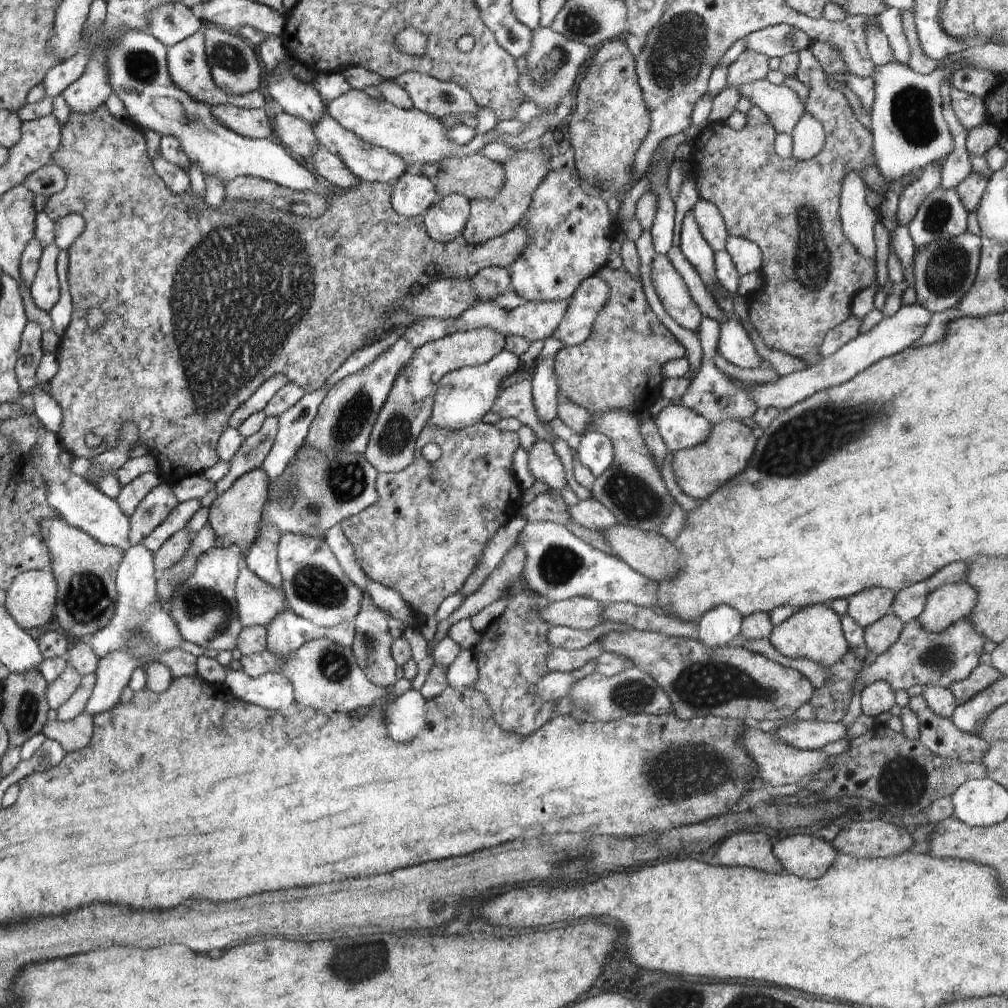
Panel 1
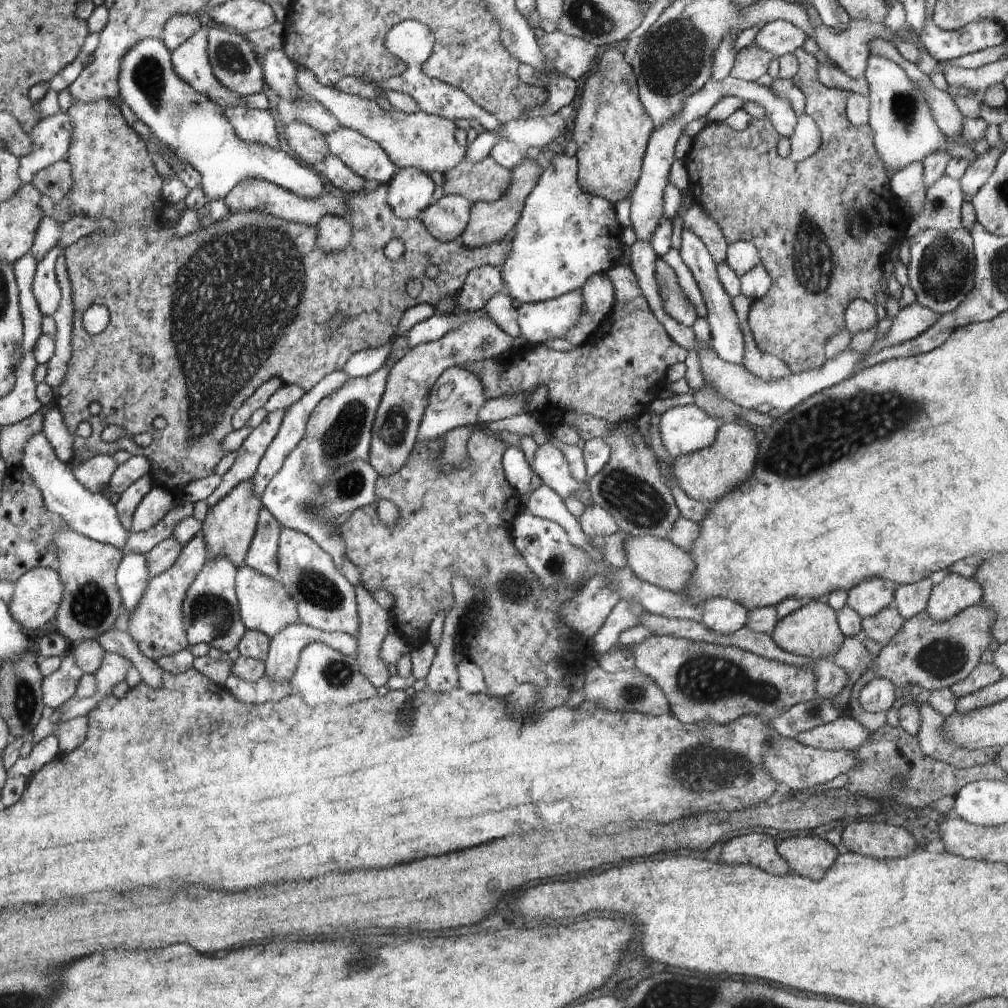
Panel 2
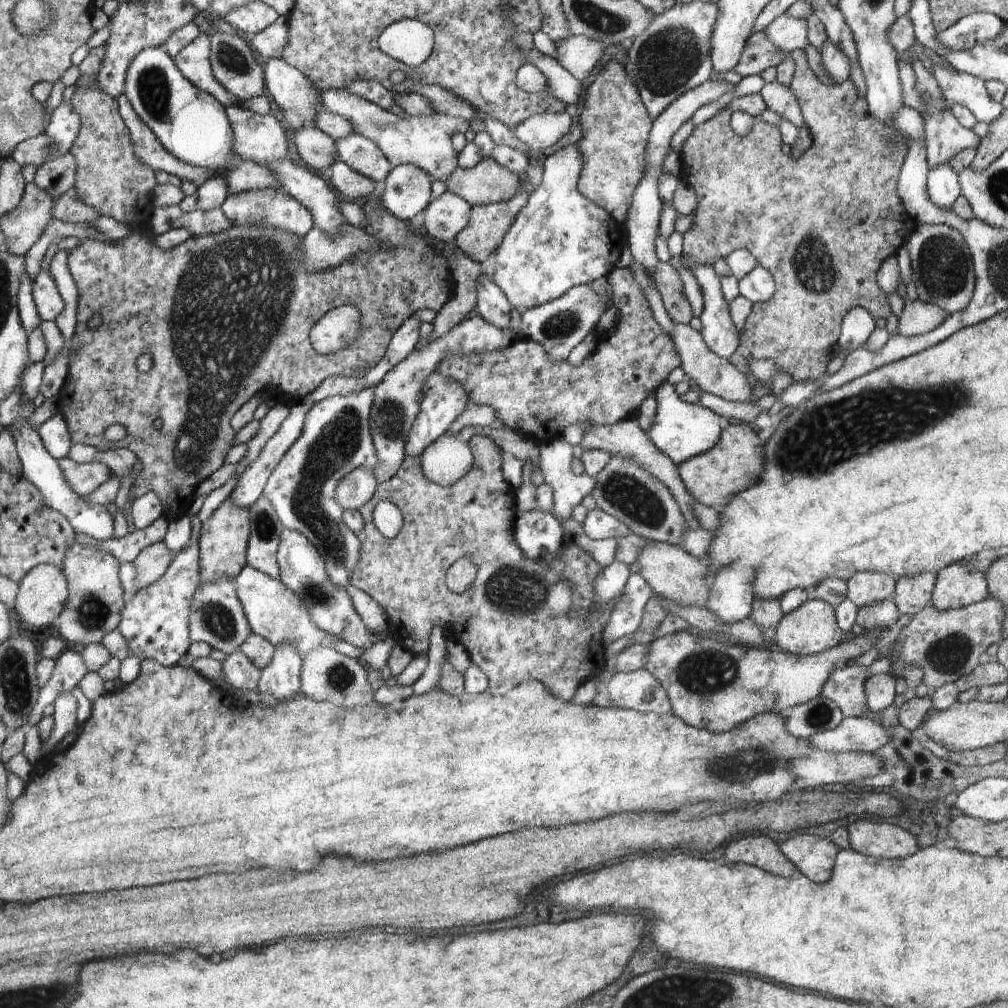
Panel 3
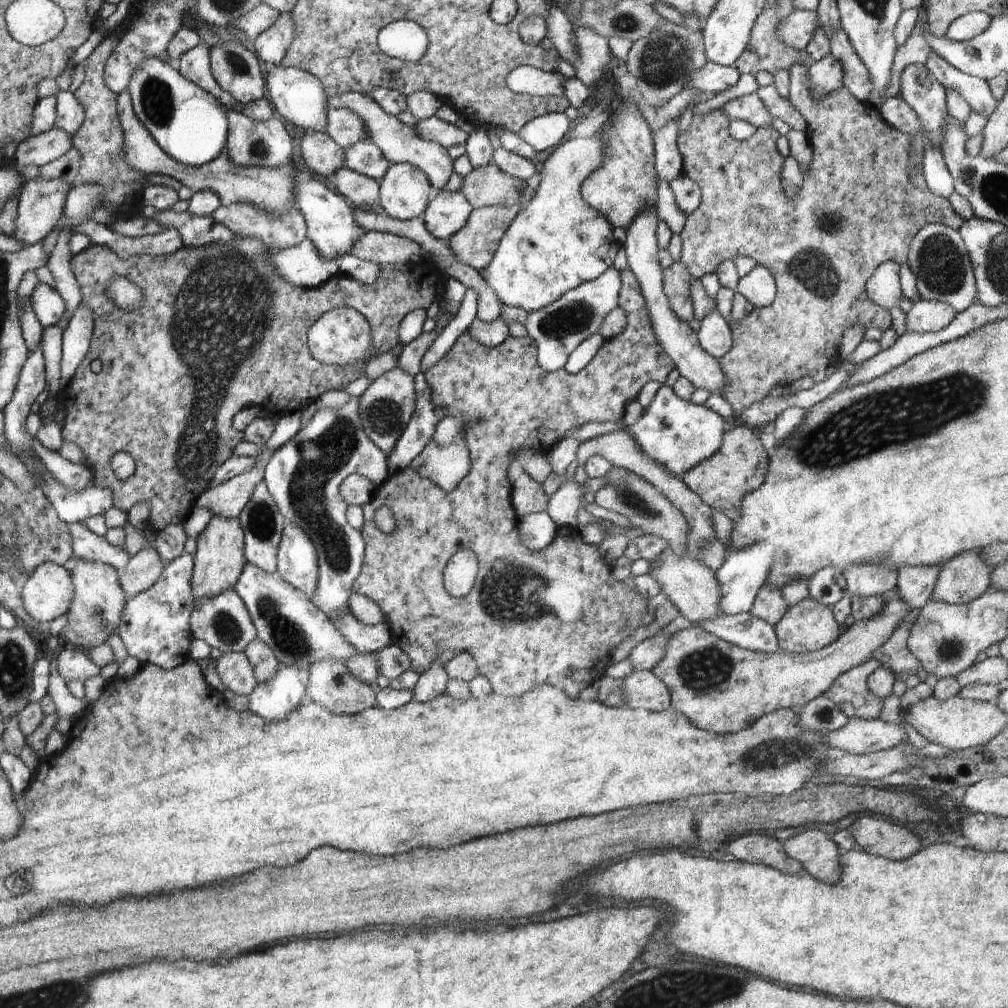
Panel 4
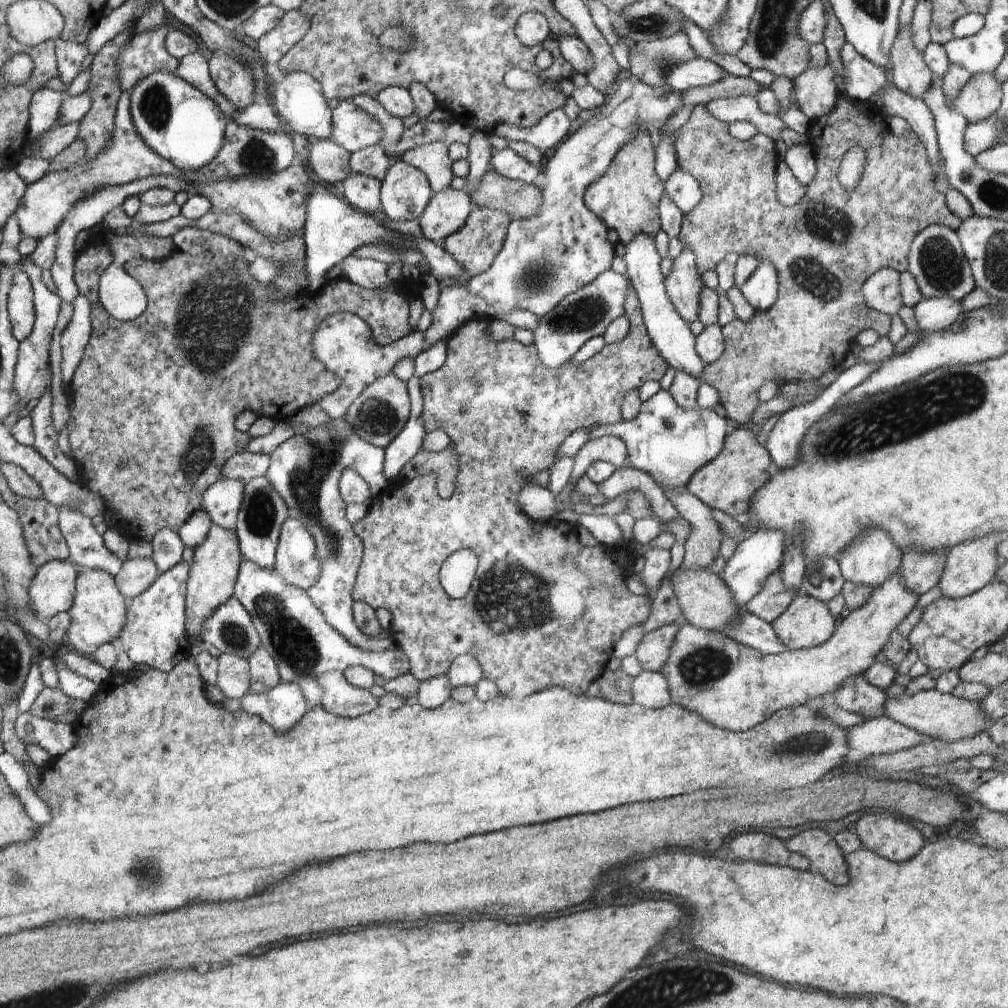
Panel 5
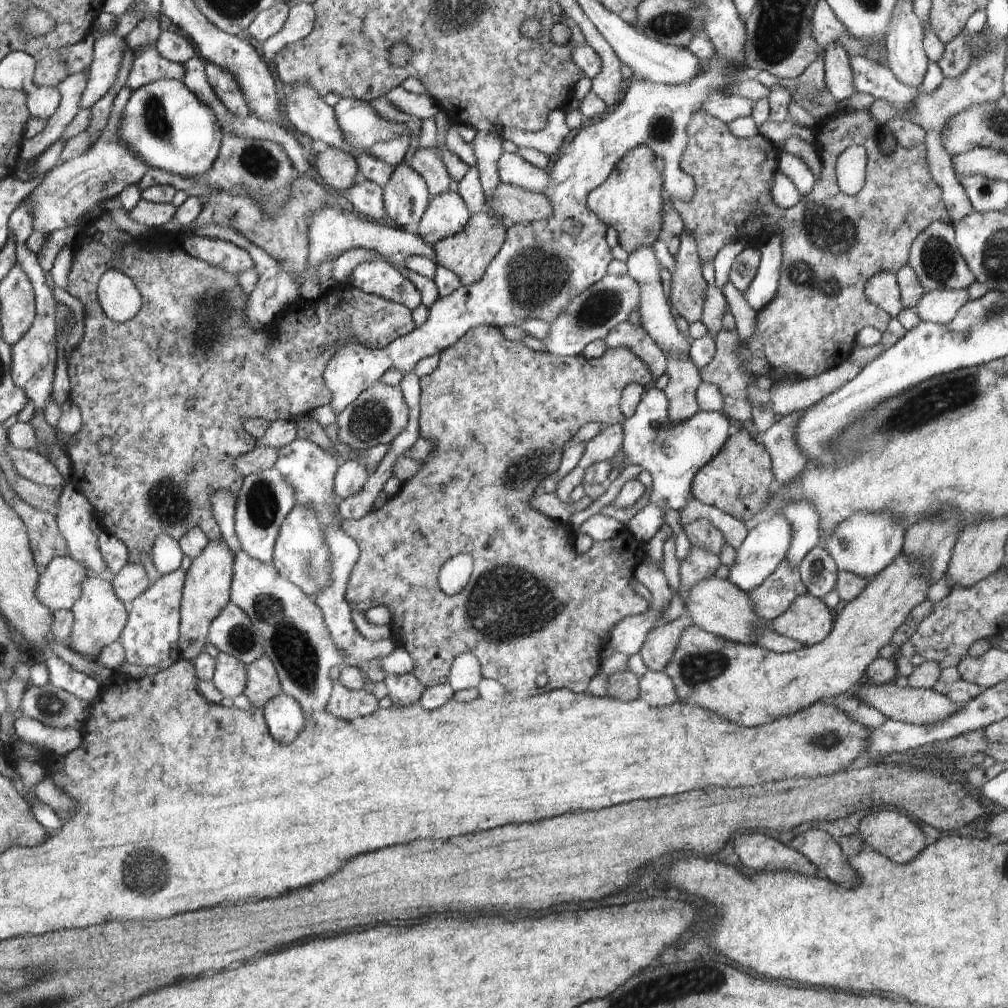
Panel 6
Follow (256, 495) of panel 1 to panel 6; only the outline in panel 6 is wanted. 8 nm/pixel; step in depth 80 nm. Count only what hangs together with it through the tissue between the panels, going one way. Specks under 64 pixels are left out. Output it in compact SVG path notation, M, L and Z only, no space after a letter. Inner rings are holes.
M220 538L217 543L208 542L202 554L193 561L185 576L182 602L180 605L180 624L178 648L179 658L194 662L204 650L211 622L222 612L230 601L230 587L233 573L234 557L225 541Z

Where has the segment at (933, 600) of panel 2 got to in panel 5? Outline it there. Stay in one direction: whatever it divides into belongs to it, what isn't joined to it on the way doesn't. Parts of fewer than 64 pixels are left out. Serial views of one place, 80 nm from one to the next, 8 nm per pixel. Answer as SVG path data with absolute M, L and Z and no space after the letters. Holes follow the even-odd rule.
M991 533L952 545L947 554L947 566L938 584L944 597L960 598L981 589L985 584L996 580L998 561L998 543L1003 535Z

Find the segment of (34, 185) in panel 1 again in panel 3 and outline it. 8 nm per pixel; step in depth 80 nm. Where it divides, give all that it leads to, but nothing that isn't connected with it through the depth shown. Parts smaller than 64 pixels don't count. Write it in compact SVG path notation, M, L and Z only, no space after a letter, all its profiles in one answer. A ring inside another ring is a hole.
M68 151L36 169L34 183L58 200L61 194L74 188L77 179L77 162Z

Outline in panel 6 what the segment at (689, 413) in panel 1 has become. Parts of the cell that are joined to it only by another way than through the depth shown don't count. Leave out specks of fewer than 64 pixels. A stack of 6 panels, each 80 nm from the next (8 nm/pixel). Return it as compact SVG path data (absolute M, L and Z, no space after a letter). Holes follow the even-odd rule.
M656 386L643 390L636 410L622 422L625 462L621 468L611 469L607 478L608 485L629 464L639 464L640 468L650 472L653 486L647 505L627 524L627 529L638 540L646 543L658 529L664 530L665 509L679 512L693 498L694 476L722 450L722 446L734 431L720 408L714 411L700 410L689 419L669 424L668 407L669 400L663 390Z

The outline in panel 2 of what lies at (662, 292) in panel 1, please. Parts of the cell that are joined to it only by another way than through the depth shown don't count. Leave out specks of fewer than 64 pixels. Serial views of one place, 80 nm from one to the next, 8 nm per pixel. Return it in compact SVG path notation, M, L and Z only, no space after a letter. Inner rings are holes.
M663 258L655 262L655 277L664 310L676 322L690 328L698 318L695 308L682 290L674 269Z

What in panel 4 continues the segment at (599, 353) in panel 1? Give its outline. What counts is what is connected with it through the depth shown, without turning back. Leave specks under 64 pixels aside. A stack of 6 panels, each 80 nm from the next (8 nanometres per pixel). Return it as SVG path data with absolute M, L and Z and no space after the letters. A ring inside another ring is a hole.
M627 269L620 273L621 292L619 295L618 305L619 308L624 310L627 326L623 332L614 339L606 340L602 342L596 356L591 362L577 374L569 374L565 368L553 371L545 372L537 364L537 345L529 338L513 338L510 337L505 342L502 342L499 346L488 347L477 342L468 331L465 331L460 338L456 340L456 343L452 346L452 349L447 353L447 356L435 366L432 366L425 373L425 380L431 391L431 398L438 406L438 416L444 418L446 416L464 416L464 432L462 434L468 451L470 454L470 470L465 478L462 478L457 488L454 488L451 492L444 492L440 486L437 486L434 482L427 479L422 479L414 468L404 468L399 472L394 472L389 476L387 480L384 480L380 484L379 488L375 488L375 494L364 507L362 507L364 526L360 530L362 539L365 543L365 556L364 562L358 578L354 580L353 590L356 590L358 594L364 594L371 600L374 600L382 612L388 616L388 625L390 628L390 634L393 639L393 645L402 648L408 657L410 658L411 670L418 672L418 675L422 672L426 672L430 668L430 664L438 662L442 666L446 667L446 664L456 656L466 652L470 654L476 662L477 670L479 674L482 674L491 685L492 693L498 695L520 695L524 694L526 690L532 690L534 686L538 684L546 684L554 686L554 688L560 690L563 694L566 694L568 698L578 699L578 695L584 688L587 688L595 681L600 680L605 676L607 667L610 665L611 656L610 650L614 646L618 646L622 640L626 640L640 624L642 620L642 614L646 614L646 606L648 606L648 600L640 598L634 590L628 585L627 582L614 582L612 576L610 576L611 565L606 564L602 560L602 556L598 554L598 546L591 546L585 544L579 535L579 532L574 527L558 527L556 536L554 536L554 542L550 546L546 546L544 550L538 550L538 552L530 551L522 542L520 542L520 534L518 534L518 515L514 511L511 502L511 493L513 490L512 475L509 475L513 463L516 460L511 461L510 458L513 455L516 457L518 450L532 450L532 452L546 453L554 444L561 442L566 436L568 436L574 429L582 424L587 423L600 423L606 422L620 422L623 420L623 409L626 401L637 399L643 386L650 381L656 381L660 384L665 384L667 377L672 370L675 370L674 362L670 359L665 351L658 345L658 340L654 337L652 328L650 327L650 320L648 317L648 310L645 306L643 294L634 279L633 273ZM382 506L388 506L392 512L394 512L394 518L398 522L398 528L394 528L394 532L386 534L382 532L380 528L376 526L374 522L374 514L378 508ZM460 550L472 550L478 560L478 577L472 588L472 591L467 598L458 599L457 597L450 596L448 594L448 588L444 588L443 584L443 572L448 564L448 560L460 552Z

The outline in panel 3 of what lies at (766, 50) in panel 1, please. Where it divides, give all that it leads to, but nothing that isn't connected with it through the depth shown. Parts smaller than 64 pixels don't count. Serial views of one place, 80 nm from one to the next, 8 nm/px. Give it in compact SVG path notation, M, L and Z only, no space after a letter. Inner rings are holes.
M782 13L767 26L766 36L784 52L804 51L809 45L807 20L804 17L791 17Z

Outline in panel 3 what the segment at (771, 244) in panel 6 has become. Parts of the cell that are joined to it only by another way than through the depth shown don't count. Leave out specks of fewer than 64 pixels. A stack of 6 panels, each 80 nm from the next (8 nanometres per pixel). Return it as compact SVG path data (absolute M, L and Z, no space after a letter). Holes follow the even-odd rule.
M760 264L741 278L738 286L740 295L748 298L753 304L770 300L776 290L774 277Z

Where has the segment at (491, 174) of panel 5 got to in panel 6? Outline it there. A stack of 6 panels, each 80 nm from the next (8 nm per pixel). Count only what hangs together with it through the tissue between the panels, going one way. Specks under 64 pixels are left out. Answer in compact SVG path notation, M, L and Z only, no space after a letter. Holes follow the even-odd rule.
M500 182L491 200L492 208L507 223L527 225L552 216L548 194L531 193Z

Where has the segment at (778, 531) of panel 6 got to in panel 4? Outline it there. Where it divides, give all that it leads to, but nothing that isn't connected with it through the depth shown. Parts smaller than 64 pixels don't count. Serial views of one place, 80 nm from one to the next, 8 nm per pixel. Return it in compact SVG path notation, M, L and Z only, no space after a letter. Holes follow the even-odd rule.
M766 543L754 544L754 546L748 546L728 554L722 567L718 568L715 573L720 590L720 602L718 604L720 604L721 613L736 616L751 612L755 597L770 574L772 556L774 556L774 548Z

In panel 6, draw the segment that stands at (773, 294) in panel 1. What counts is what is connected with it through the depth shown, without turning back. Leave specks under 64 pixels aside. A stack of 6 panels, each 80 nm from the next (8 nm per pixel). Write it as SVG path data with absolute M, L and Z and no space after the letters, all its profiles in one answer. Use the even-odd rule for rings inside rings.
M698 111L688 123L687 126L687 137L688 142L686 148L684 149L684 154L682 155L682 160L680 161L680 170L689 174L693 177L695 182L695 191L693 194L693 199L691 201L679 201L678 199L669 200L674 209L676 209L683 220L684 229L688 229L692 236L695 238L697 244L697 251L699 252L699 257L702 260L702 264L713 262L714 256L718 255L721 250L721 246L724 246L727 242L733 241L737 238L745 238L747 240L747 246L758 247L760 243L764 242L770 235L780 235L781 249L782 249L782 260L781 260L781 277L779 280L779 287L776 296L766 305L762 310L759 310L756 315L756 330L752 336L749 336L745 341L741 341L738 338L735 328L730 331L728 329L722 328L722 330L715 336L716 341L716 352L712 357L712 360L706 365L699 369L699 375L702 381L706 381L717 386L717 391L719 394L719 408L723 414L728 414L730 418L735 418L744 422L745 420L751 419L751 408L748 404L746 387L748 386L748 379L758 379L760 376L772 376L775 382L780 382L782 379L790 380L790 378L802 378L809 379L839 364L842 364L845 360L850 358L851 351L853 350L853 345L855 342L855 336L866 327L872 327L883 333L888 328L889 320L891 316L884 312L880 307L874 306L866 296L865 286L868 280L878 273L894 273L898 272L904 265L909 261L909 250L911 249L912 243L919 234L922 234L923 230L926 230L927 226L930 226L933 222L942 221L945 223L950 223L948 218L945 204L943 201L943 192L940 186L934 182L931 177L927 160L926 153L932 151L930 143L922 143L916 145L915 147L908 147L906 149L898 147L892 154L883 155L877 149L877 134L881 126L870 116L868 111L854 111L853 113L838 112L834 117L826 116L826 118L821 118L817 125L812 127L815 132L816 140L814 148L817 150L819 157L821 158L822 170L821 175L817 178L814 188L805 197L802 197L798 204L795 204L789 209L780 208L776 206L776 203L772 200L772 195L770 194L772 188L772 182L774 182L774 174L777 168L778 150L775 144L771 142L770 139L763 137L762 135L754 135L752 138L736 138L728 128L727 123L718 120L710 116L706 111ZM850 145L862 145L867 152L867 165L865 168L865 183L860 189L860 192L855 195L847 195L840 190L837 183L835 164L837 163L838 155L846 150ZM740 345L743 347L748 347L751 350L752 358L747 362L746 367L741 366L741 362L738 358L738 348Z

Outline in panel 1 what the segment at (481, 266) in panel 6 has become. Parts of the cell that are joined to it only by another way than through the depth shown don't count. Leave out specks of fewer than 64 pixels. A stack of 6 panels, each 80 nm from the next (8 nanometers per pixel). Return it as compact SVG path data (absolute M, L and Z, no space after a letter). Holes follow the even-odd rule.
M525 145L522 150L515 149L510 160L502 166L505 170L504 186L493 199L474 199L469 201L469 217L463 230L464 240L471 245L481 245L488 240L502 236L520 225L528 210L533 192L551 169L550 160L555 148L539 149L536 145Z

